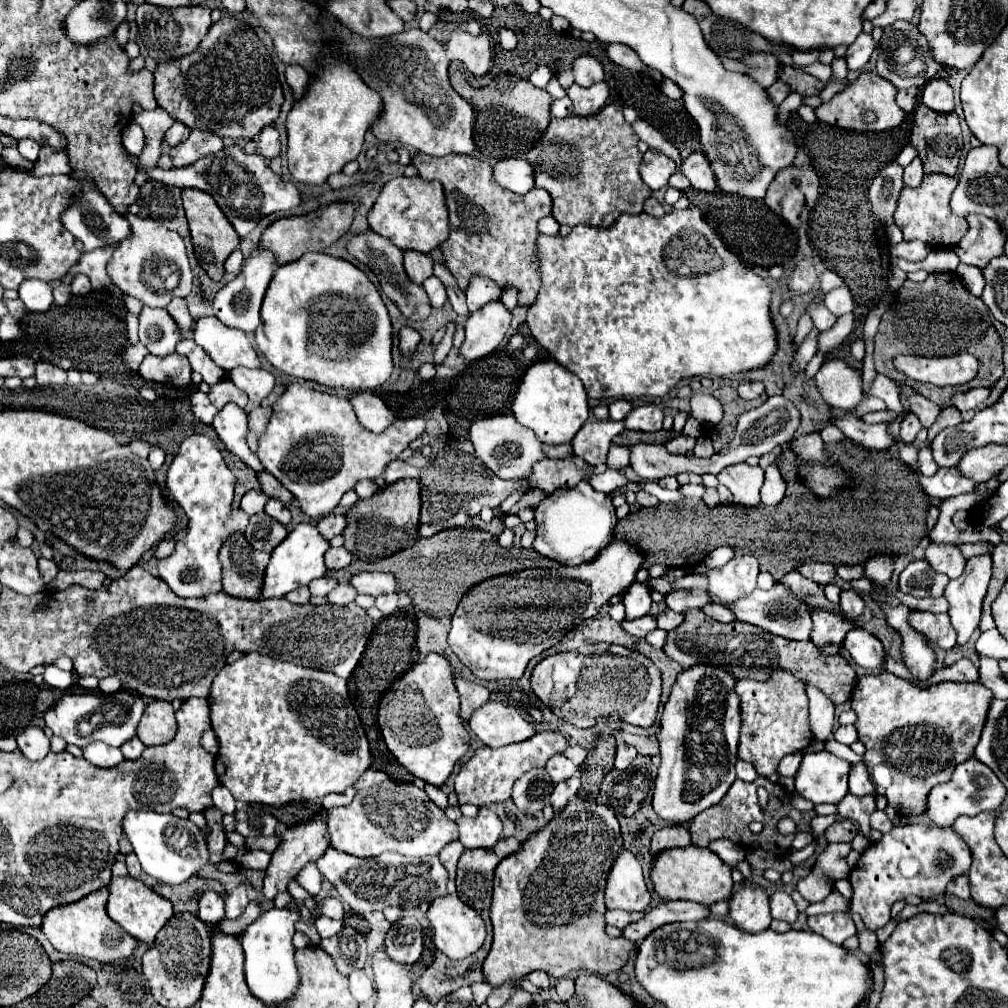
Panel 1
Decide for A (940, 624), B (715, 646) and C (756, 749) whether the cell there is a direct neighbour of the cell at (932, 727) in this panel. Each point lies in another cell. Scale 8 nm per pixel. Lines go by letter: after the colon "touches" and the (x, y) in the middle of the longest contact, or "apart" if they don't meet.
A: apart
B: touches (852, 688)
C: apart

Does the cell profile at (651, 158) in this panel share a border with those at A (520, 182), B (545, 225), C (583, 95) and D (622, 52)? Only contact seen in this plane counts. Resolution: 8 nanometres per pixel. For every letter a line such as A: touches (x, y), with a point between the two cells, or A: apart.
A: apart
B: apart
C: apart
D: apart

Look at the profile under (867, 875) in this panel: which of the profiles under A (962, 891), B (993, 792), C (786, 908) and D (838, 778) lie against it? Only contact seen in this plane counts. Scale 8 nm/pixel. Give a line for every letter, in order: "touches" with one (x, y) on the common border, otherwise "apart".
A: touches (953, 879)
B: touches (940, 826)
C: apart
D: apart

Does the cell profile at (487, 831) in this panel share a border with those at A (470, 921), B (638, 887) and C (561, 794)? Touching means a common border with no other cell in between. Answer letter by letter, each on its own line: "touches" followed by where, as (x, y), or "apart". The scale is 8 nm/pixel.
A: apart
B: apart
C: apart

